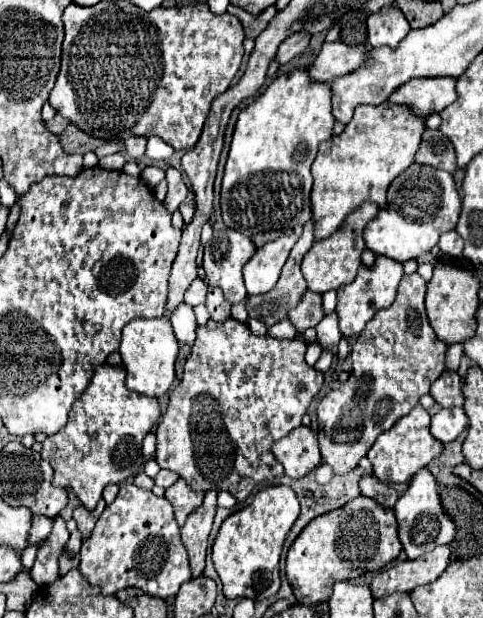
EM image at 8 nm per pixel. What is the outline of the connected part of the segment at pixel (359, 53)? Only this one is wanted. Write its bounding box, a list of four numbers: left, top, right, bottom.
[309,42,369,82]

